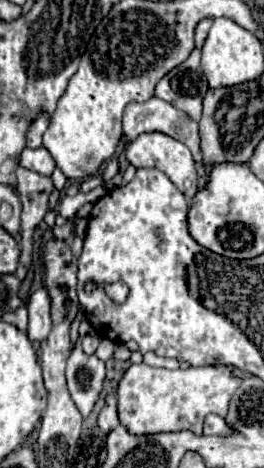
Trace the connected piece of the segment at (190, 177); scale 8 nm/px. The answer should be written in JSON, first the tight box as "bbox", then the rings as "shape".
{"bbox":[125,134,199,200],"shape":[[[141,134],[135,142],[131,142],[125,150],[127,160],[131,166],[139,168],[157,168],[163,174],[169,176],[169,180],[187,196],[187,200],[191,200],[199,188],[199,178],[197,178],[197,170],[195,170],[195,162],[193,156],[189,152],[189,148],[185,144],[181,144],[179,140],[165,136],[165,134]]]}

